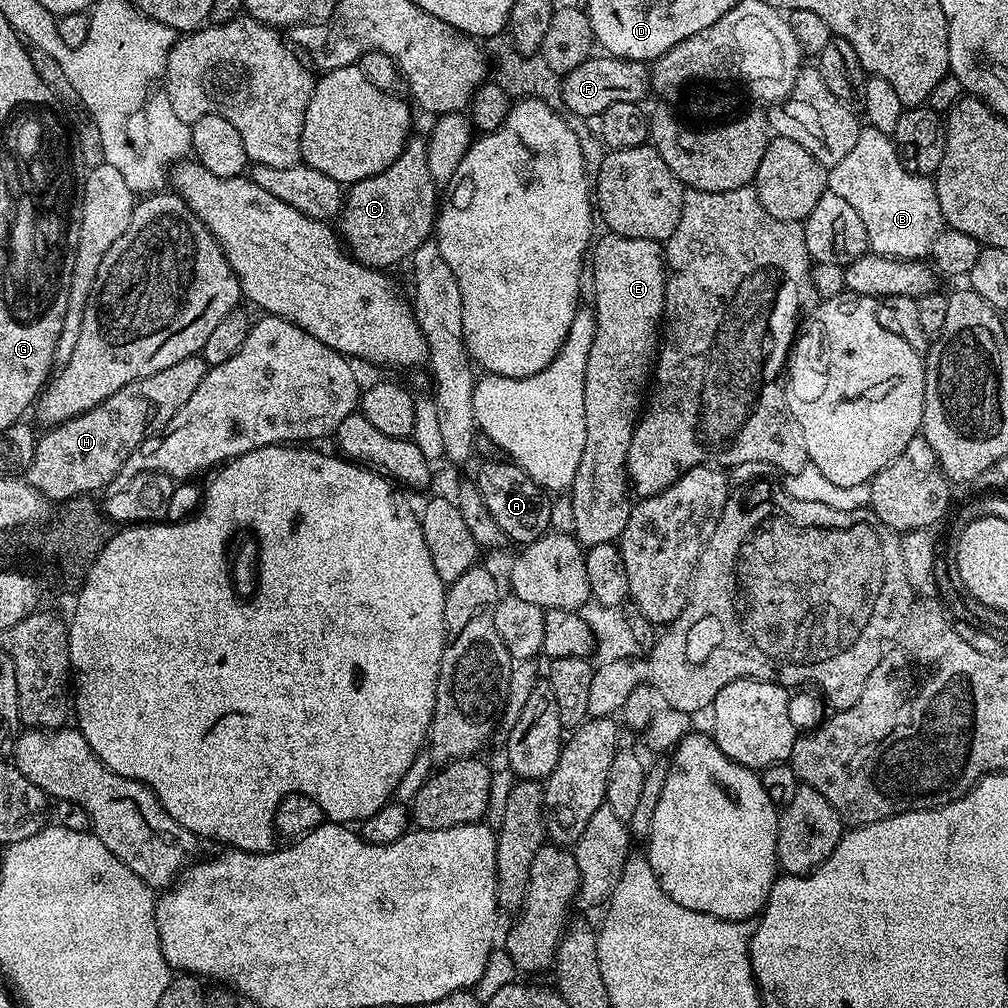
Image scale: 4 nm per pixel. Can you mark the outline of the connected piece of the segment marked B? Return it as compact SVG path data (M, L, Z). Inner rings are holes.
M861 127L854 150L842 162L828 168L828 191L854 206L862 226L866 226L868 247L875 255L923 261L931 253L934 238L938 238L942 227L935 183L927 176L911 172L900 161L889 133Z

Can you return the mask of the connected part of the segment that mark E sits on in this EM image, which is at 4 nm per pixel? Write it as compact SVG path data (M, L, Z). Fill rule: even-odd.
M603 233L603 237L595 241L590 254L590 272L592 268L592 278L594 280L595 302L592 302L596 313L596 328L594 343L590 348L590 354L587 355L586 378L584 379L583 390L583 405L586 411L586 445L583 446L582 459L575 471L574 482L568 494L570 498L570 508L572 510L572 529L573 535L581 544L581 547L589 548L602 543L613 543L619 539L621 533L624 532L626 522L629 521L629 516L632 513L633 505L628 498L630 496L630 481L627 473L627 456L629 452L630 438L633 436L633 431L636 428L636 421L639 420L639 415L644 405L644 393L648 386L648 377L651 375L655 358L658 354L660 331L662 328L664 304L665 304L665 282L667 280L666 260L664 250L661 243L652 239L632 239L616 233Z

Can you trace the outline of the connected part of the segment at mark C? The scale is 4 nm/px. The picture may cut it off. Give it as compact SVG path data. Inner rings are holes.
M409 139L404 153L389 168L351 185L338 217L338 235L347 251L370 268L388 270L391 264L405 263L433 231L438 214L436 189L427 166L425 141Z

